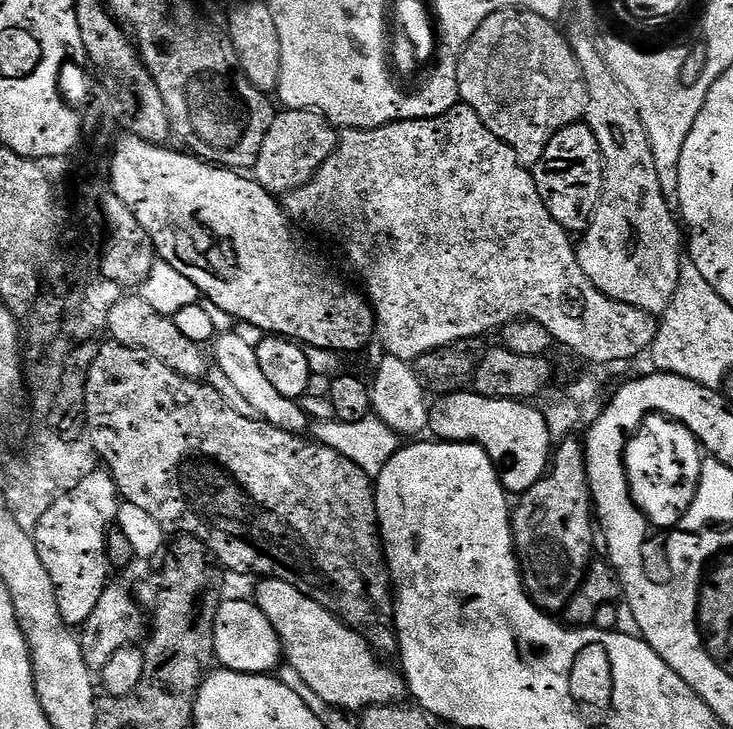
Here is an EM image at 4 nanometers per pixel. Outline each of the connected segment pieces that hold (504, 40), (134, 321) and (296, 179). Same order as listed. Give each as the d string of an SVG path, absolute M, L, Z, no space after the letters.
M507 8L501 12L495 12L490 14L490 18L486 18L486 22L482 22L482 26L478 26L478 30L474 30L470 42L464 45L460 58L456 62L456 81L460 83L459 99L468 104L470 110L474 110L474 114L478 114L478 118L484 123L486 130L490 130L490 134L494 134L502 142L506 142L506 146L510 146L510 150L514 150L514 154L525 166L535 166L542 158L550 138L554 138L554 134L558 134L558 130L562 130L566 126L581 123L588 111L588 91L584 75L578 66L578 60L572 50L569 37L563 36L556 27L557 25L553 21L542 18L533 12L527 12L524 8Z
M140 294L128 296L121 295L121 298L108 310L107 335L115 343L131 348L140 348L144 352L150 353L162 366L170 366L174 374L185 376L188 380L200 380L206 368L204 362L205 349L201 345L195 344L189 338L178 330L175 326L173 317L163 316L156 312L153 306L150 306Z
M277 111L273 115L270 130L266 130L266 138L262 138L262 150L254 169L256 183L273 194L287 194L310 183L326 158L336 151L337 139L337 129L318 112Z

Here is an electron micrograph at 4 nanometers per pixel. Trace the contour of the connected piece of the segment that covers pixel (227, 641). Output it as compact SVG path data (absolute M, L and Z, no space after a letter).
M251 599L228 600L215 609L212 621L211 651L220 659L223 667L235 672L255 672L272 674L277 671L282 660L280 639L266 614Z

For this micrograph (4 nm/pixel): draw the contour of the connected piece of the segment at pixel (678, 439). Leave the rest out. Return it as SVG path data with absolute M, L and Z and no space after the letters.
M658 410L652 412L654 420L641 418L639 422L646 422L640 432L636 425L632 434L625 436L625 449L621 455L622 471L625 478L626 490L630 503L637 508L638 502L646 510L664 508L662 521L669 528L678 529L680 521L689 513L690 504L696 501L698 494L698 456L696 450L706 450L694 444L700 444L698 438L690 438L690 434L678 426L674 426L668 418L658 418Z

